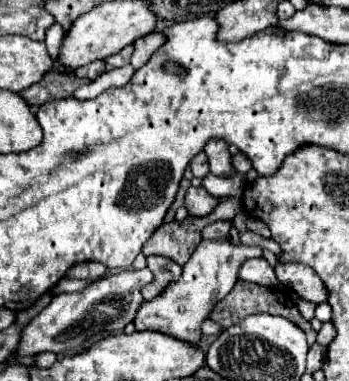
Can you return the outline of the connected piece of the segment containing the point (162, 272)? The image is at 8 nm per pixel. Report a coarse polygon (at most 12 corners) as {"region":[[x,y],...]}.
{"region":[[148,256],[154,282],[146,286],[144,300],[162,294],[182,268],[162,258]]}

